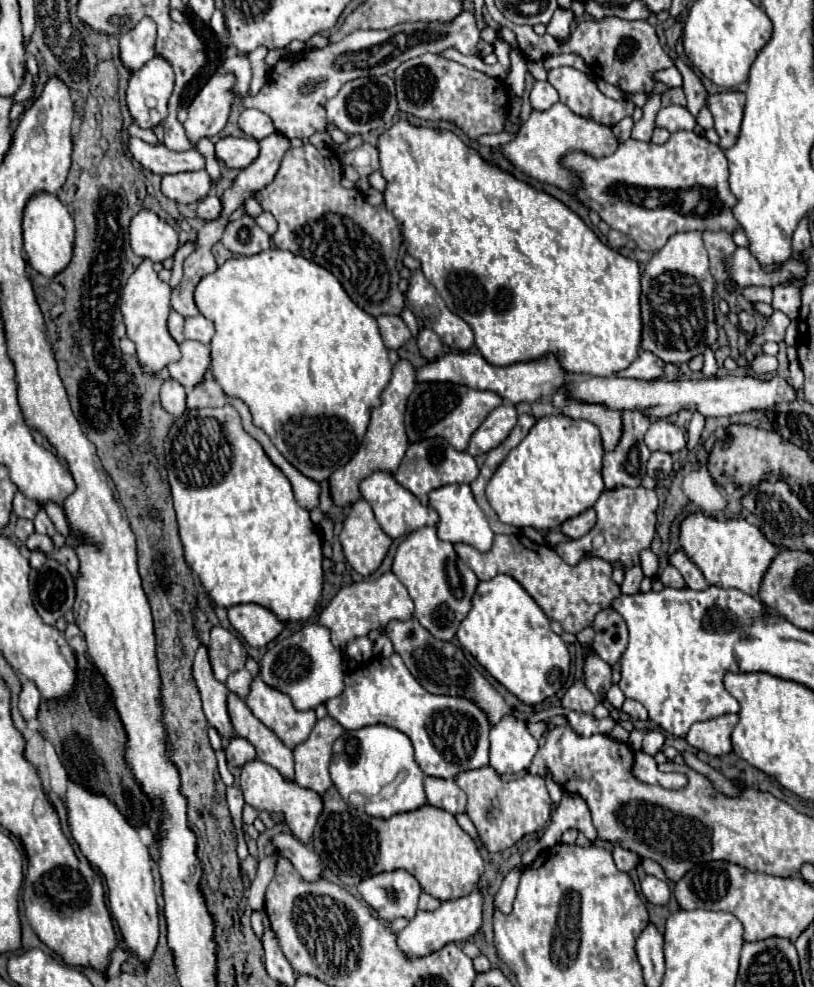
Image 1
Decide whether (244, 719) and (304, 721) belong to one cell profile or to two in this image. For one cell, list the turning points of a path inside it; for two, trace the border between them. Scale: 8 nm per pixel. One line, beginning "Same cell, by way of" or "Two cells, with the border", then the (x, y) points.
Two cells, with the border (245, 699), (248, 708), (252, 710), (254, 716), (262, 724), (270, 728), (288, 748), (293, 749)

